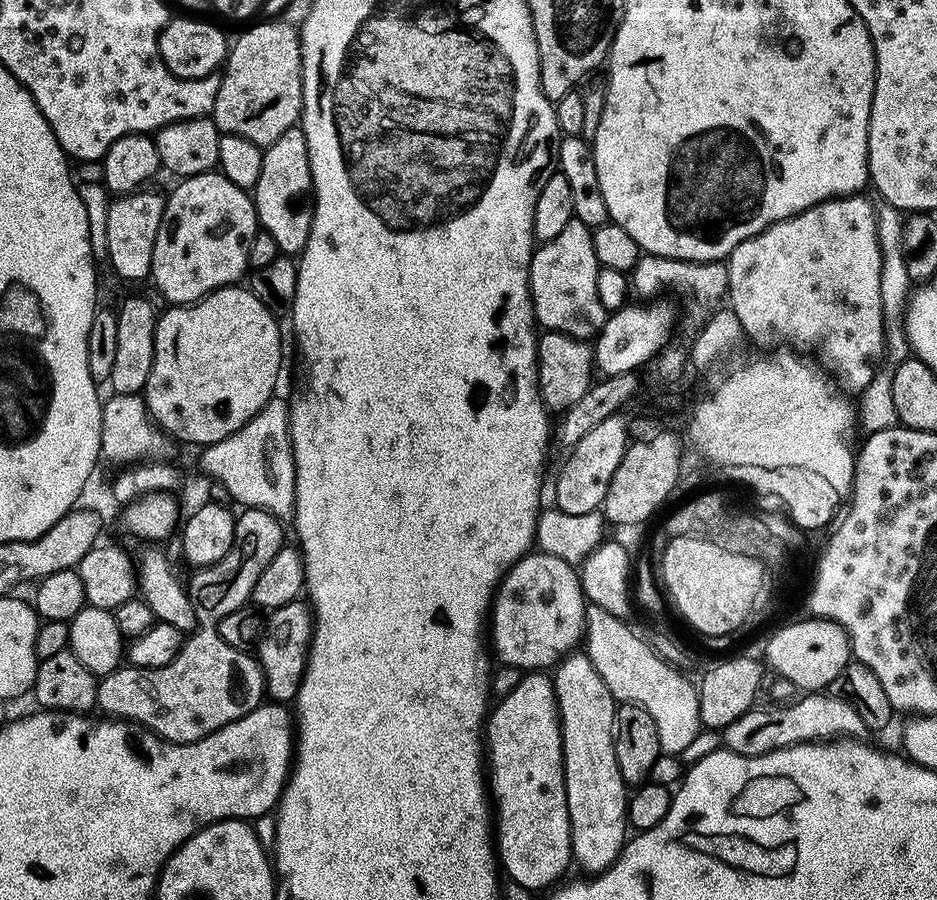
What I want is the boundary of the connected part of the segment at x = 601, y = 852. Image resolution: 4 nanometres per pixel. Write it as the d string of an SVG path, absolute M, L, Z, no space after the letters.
M577 650L564 657L555 665L552 685L556 691L556 709L560 712L560 741L564 755L564 789L566 806L570 814L570 838L572 839L572 858L585 868L585 873L605 872L618 859L624 849L628 827L629 785L625 784L618 758L614 754L614 722L618 702L606 690L602 674L594 668L594 662L583 651Z

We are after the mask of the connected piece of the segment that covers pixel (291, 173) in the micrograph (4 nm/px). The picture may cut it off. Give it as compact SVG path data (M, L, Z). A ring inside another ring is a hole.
M297 126L286 130L278 142L264 149L262 174L254 189L256 218L261 229L268 231L268 236L284 254L299 254L304 250L304 243L310 234L314 193L310 174L310 154L304 141L304 129Z

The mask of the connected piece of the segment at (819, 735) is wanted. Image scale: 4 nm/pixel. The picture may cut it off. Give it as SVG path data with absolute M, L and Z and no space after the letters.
M823 691L804 694L801 697L801 700L796 700L785 708L754 706L746 714L742 714L742 718L734 718L730 726L722 729L723 747L739 756L761 756L795 744L827 742L837 738L860 738L865 735L866 729L859 711L846 701L840 701Z

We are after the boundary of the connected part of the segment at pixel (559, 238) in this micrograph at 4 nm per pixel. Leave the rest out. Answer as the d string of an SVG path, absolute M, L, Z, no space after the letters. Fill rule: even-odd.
M573 218L556 237L543 241L533 251L528 289L532 291L532 315L541 329L564 332L587 341L603 328L606 311L599 301L596 281L601 265L596 260L592 234L593 229Z

